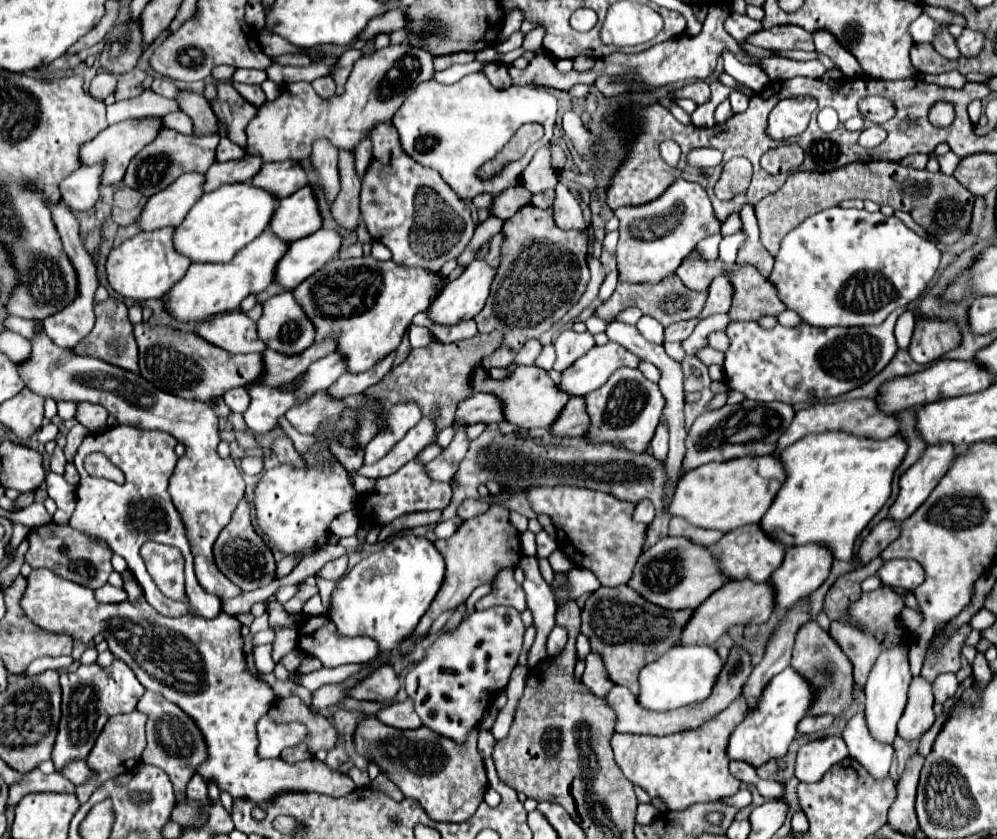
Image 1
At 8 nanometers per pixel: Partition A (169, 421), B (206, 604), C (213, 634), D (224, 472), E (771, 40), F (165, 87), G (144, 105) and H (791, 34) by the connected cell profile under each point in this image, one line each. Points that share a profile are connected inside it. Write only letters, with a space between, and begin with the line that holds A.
A D
B
C
E H
F
G

